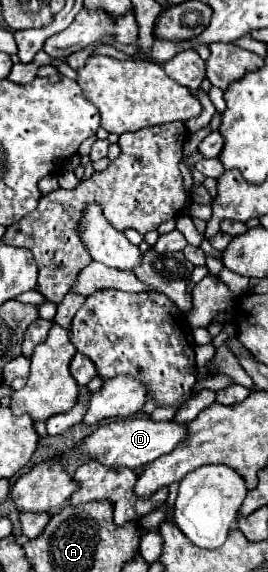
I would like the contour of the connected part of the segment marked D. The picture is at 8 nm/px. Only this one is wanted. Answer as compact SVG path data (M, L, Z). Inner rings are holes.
M127 418L127 420L115 420L109 424L103 424L101 428L97 428L91 436L87 436L81 446L79 452L89 454L91 458L119 468L133 468L139 470L143 466L147 466L149 462L157 460L159 456L171 452L177 444L183 442L183 436L187 436L187 424L179 424L179 422L153 422L151 418Z

